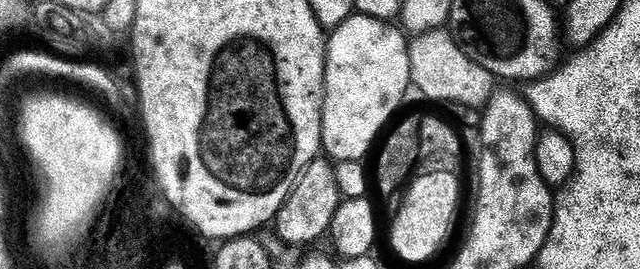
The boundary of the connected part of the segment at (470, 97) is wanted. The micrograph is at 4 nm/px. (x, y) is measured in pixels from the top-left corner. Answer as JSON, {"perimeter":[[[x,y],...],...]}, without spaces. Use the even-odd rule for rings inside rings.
{"perimeter":[[[448,31],[421,33],[411,38],[408,54],[412,68],[412,85],[432,101],[453,101],[456,105],[488,104],[494,92],[494,78],[464,52],[459,41]]]}

